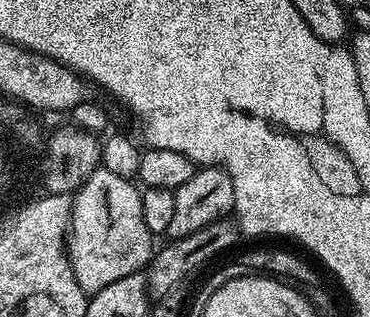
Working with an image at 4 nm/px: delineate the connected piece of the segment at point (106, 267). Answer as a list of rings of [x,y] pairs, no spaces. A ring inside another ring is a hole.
[[[99,167],[76,190],[72,198],[73,216],[69,218],[67,252],[71,271],[87,295],[127,279],[148,265],[155,252],[155,235],[143,220],[141,189],[127,178],[120,178]]]

